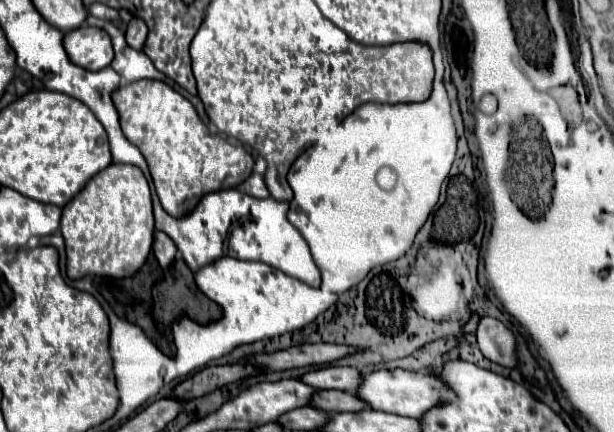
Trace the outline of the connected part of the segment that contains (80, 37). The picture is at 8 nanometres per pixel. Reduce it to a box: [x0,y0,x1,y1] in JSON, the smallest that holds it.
[63,26,113,70]

